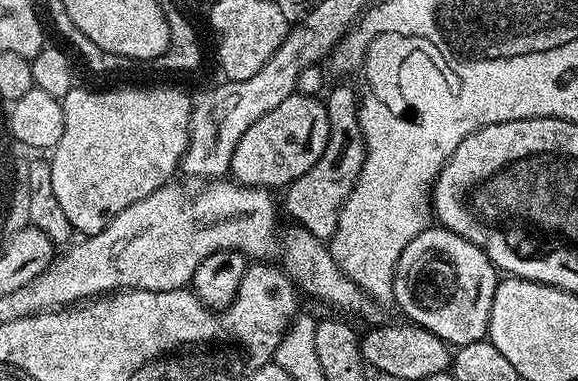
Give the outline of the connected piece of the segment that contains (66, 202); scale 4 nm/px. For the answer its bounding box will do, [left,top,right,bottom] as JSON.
[48,86,193,236]

